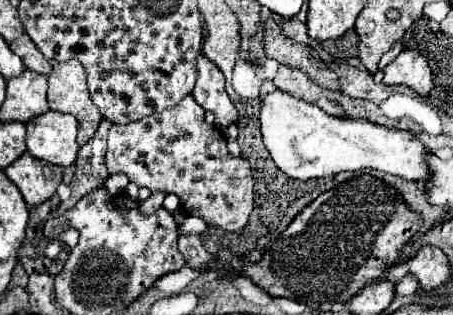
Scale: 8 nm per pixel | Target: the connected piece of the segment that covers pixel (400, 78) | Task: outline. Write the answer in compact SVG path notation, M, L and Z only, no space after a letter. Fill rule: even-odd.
M405 49L401 51L387 67L385 67L385 79L387 85L407 85L413 91L417 91L421 97L427 97L433 89L433 75L427 59L415 51Z

